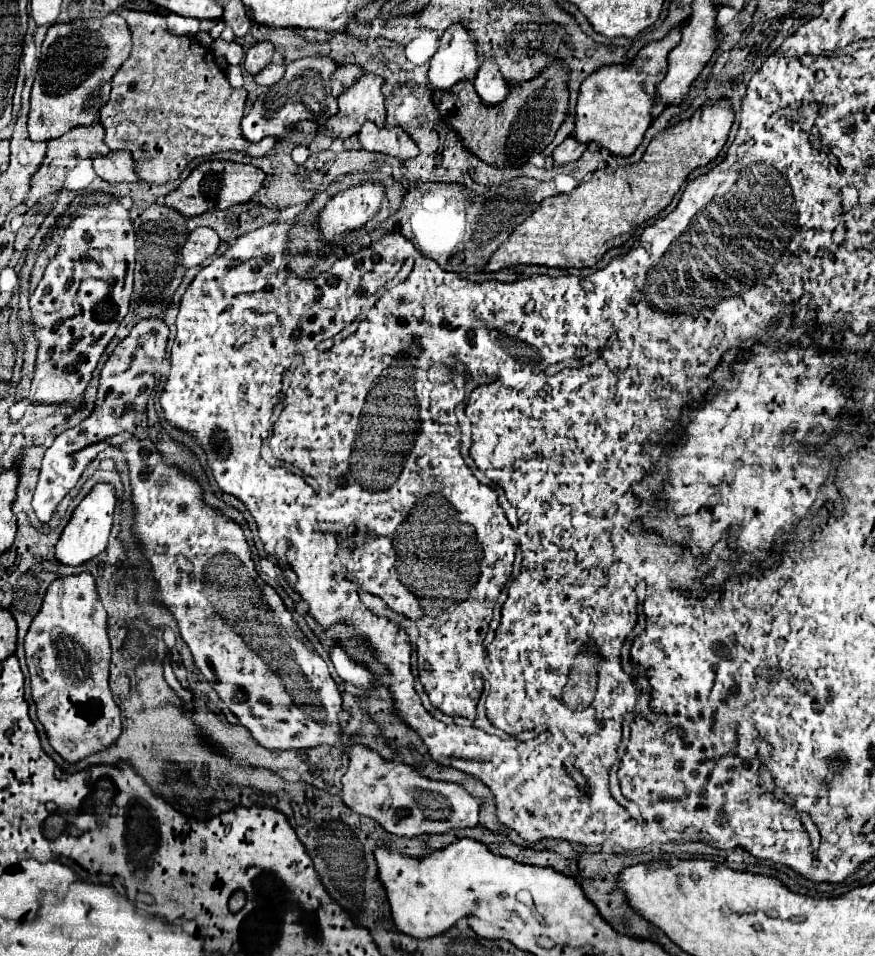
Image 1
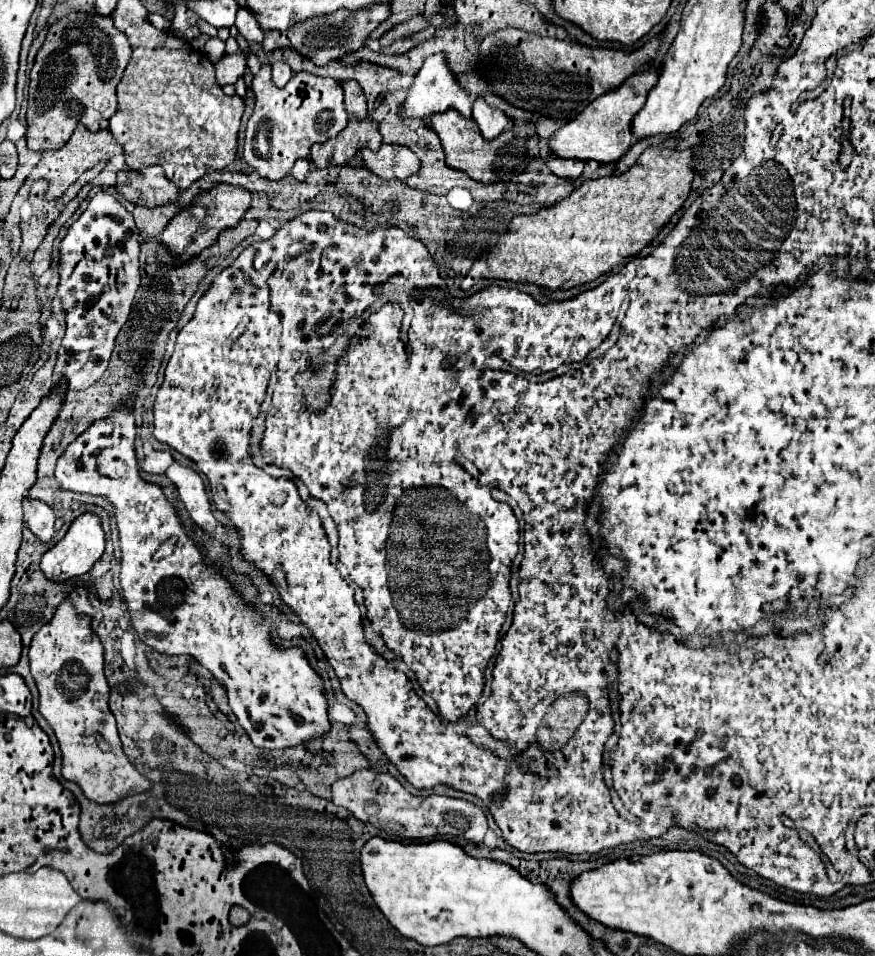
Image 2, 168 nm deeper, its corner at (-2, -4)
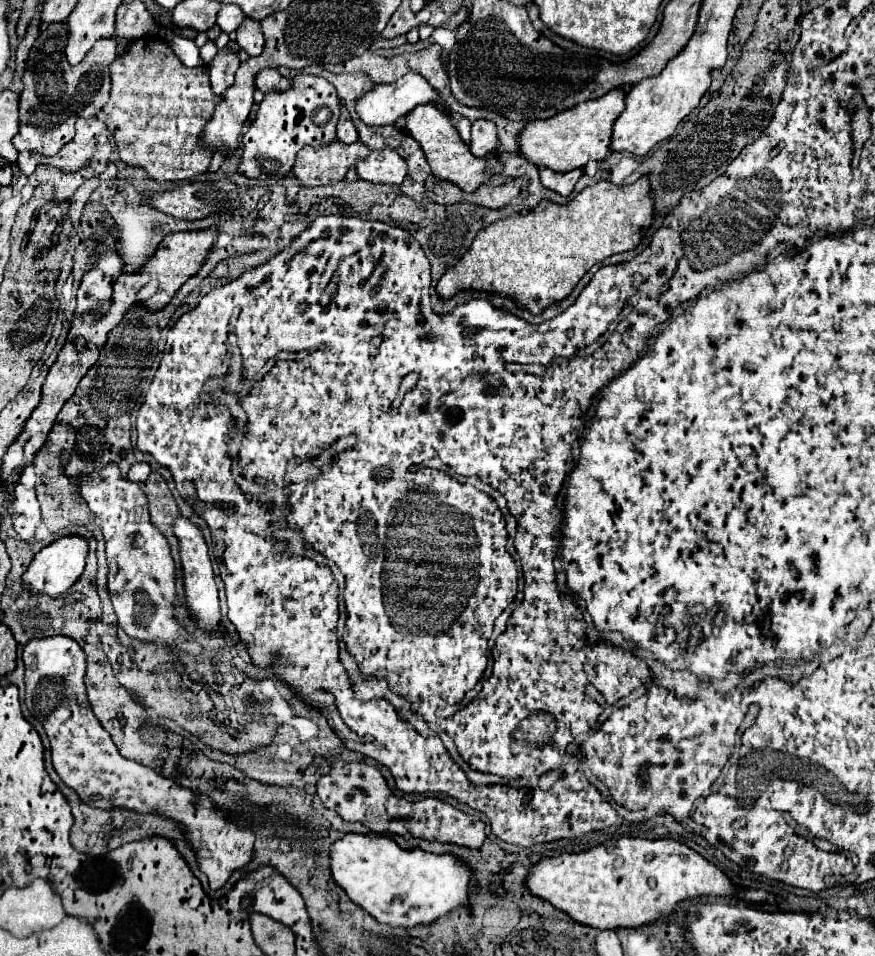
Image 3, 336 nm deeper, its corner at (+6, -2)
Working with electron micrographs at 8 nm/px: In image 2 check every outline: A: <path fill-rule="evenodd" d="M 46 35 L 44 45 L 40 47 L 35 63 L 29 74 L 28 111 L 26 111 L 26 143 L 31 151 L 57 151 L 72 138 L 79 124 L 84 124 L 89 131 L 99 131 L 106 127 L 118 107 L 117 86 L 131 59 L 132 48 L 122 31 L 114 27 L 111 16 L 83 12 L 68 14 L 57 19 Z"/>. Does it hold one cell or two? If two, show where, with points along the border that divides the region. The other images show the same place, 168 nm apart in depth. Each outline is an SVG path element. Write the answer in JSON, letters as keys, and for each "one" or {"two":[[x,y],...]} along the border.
{"A":"one"}

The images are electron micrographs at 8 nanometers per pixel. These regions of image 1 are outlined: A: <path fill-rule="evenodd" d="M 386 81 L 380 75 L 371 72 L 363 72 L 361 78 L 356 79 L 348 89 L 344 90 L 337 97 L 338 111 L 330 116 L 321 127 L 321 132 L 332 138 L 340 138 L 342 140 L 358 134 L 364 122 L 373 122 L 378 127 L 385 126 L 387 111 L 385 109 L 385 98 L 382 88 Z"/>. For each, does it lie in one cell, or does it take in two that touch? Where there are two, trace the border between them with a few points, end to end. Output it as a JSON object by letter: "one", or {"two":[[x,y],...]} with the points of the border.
{"A":"one"}

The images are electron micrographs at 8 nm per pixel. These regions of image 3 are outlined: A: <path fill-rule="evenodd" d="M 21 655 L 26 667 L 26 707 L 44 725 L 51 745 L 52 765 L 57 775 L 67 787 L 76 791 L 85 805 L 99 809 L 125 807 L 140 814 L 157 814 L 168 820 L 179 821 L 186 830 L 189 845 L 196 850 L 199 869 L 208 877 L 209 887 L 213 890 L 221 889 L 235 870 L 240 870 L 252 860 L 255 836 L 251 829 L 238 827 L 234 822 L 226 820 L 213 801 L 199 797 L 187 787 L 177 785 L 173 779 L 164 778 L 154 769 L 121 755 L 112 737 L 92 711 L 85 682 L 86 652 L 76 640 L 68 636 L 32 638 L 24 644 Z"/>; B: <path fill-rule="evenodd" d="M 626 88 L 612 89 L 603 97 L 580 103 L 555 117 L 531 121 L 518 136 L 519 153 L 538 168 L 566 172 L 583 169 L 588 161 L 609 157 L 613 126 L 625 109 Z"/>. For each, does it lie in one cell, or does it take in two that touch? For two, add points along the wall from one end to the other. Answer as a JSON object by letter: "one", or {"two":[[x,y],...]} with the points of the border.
{"A":"one","B":"one"}

